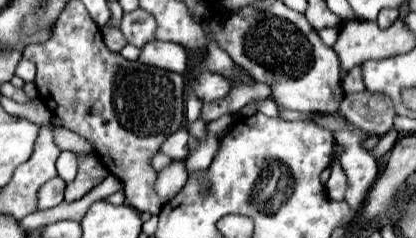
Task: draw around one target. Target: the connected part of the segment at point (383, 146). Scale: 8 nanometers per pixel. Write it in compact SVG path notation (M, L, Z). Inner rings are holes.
M396 129L390 130L385 135L379 138L379 142L376 147L371 151L371 154L376 160L380 160L388 151L390 151L395 142L399 138L399 131Z

